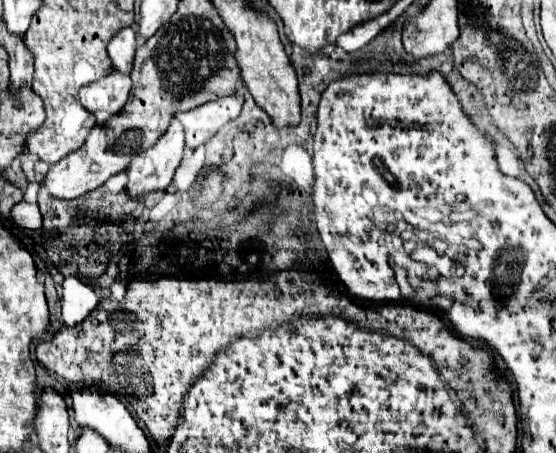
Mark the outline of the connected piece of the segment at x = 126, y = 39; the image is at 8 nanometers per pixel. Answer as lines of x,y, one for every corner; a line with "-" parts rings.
132,26
122,28
108,42
108,54
112,58
112,66
122,74
130,74
134,52
136,52
136,32

